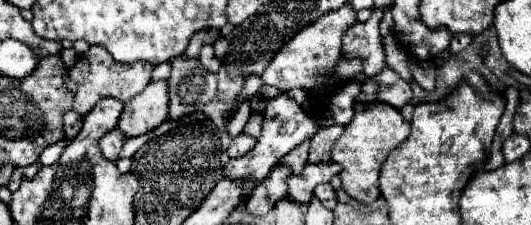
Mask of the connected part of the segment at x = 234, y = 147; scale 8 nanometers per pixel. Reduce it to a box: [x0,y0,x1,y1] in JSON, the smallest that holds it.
[227,132,257,158]

